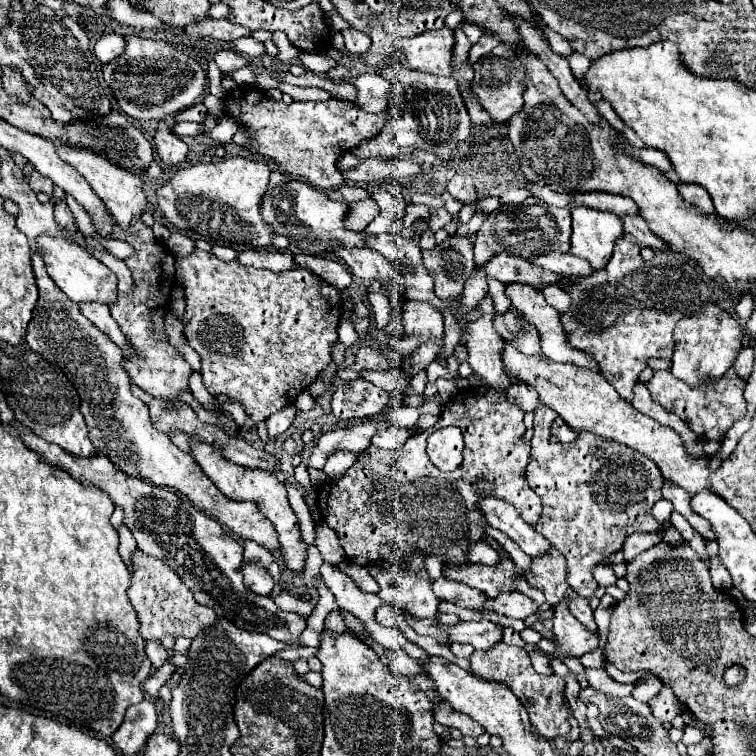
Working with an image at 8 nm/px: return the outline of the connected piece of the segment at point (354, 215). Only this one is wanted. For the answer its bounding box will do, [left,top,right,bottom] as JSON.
[346,197,378,229]

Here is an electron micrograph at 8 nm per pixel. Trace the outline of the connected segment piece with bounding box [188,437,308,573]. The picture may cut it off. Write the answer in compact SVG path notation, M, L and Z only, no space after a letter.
M190 437L188 439L190 443L190 455L194 457L194 461L204 469L204 473L208 477L212 477L212 481L218 485L218 489L236 499L236 501L256 501L260 513L264 513L272 525L276 527L278 531L278 541L282 545L280 553L284 557L284 563L288 569L292 571L302 571L304 569L304 563L306 563L306 557L308 557L308 547L304 545L302 537L300 537L300 529L298 529L298 519L288 503L288 497L286 497L286 487L284 483L280 483L276 479L276 475L268 473L268 471L260 471L260 469L248 469L248 467L242 467L242 465L236 465L232 461L228 461L222 451L210 443L204 443L200 441L198 437Z

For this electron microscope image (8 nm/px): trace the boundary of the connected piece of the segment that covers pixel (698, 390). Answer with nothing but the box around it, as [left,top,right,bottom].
[646,367,746,441]

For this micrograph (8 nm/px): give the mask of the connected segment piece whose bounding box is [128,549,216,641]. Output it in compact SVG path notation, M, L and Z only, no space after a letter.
M140 549L132 553L132 583L128 589L128 597L140 617L140 635L146 641L162 639L164 635L182 635L188 639L196 639L216 623L216 613L210 607L202 607L200 603L196 603L192 591L164 561L148 557L140 553Z

